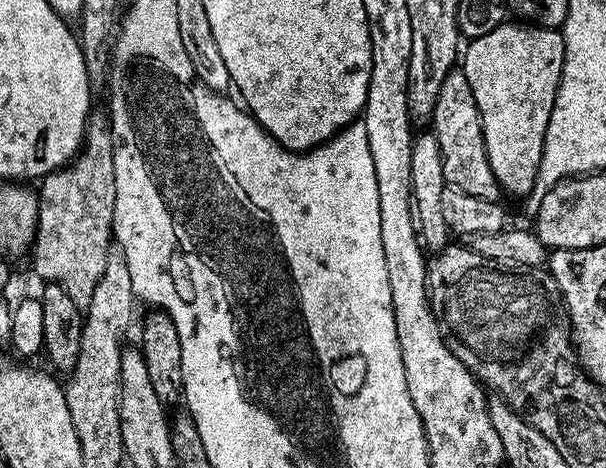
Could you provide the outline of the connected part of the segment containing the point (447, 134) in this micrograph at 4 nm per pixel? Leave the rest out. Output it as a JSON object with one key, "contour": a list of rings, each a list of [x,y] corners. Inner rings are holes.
{"contour":[[[453,69],[446,77],[430,120],[430,127],[441,147],[442,169],[446,183],[474,197],[482,197],[491,203],[497,202],[501,198],[499,195],[502,195],[502,188],[486,157],[480,110],[474,101],[470,81],[466,81],[463,70]]]}

